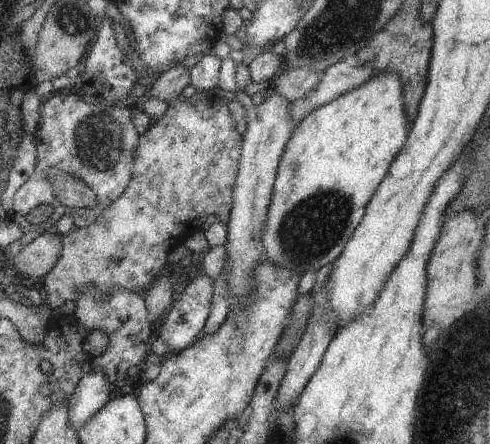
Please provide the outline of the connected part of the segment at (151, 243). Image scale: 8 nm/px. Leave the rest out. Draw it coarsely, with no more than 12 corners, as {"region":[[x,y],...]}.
{"region":[[178,98],[132,176],[61,235],[53,310],[142,294],[208,216],[227,224],[243,145],[228,99]]}

